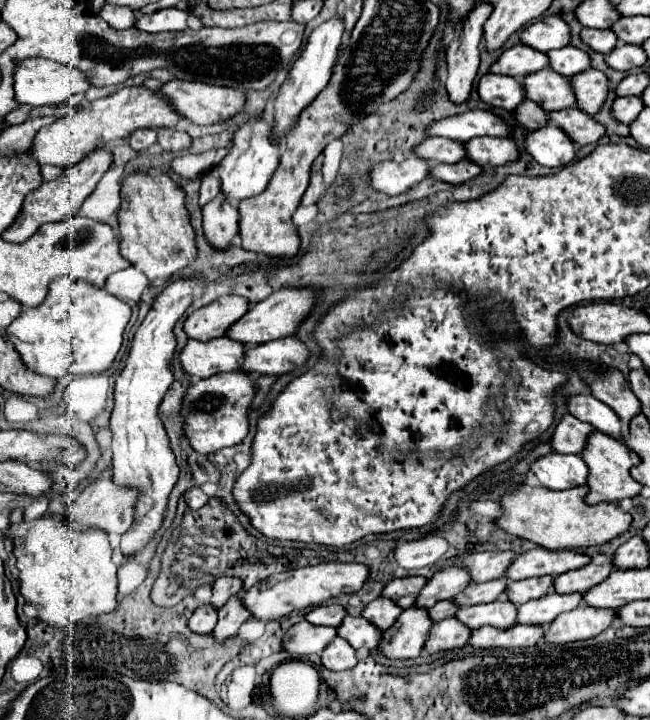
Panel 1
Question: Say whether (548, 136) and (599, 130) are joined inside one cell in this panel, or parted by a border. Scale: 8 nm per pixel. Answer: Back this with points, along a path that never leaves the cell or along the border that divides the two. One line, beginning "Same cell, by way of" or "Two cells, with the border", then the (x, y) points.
Two cells, with the border (550, 124), (560, 127), (562, 129), (562, 132), (565, 132), (567, 135), (569, 135), (569, 137), (574, 141), (574, 144), (577, 144), (579, 148)

